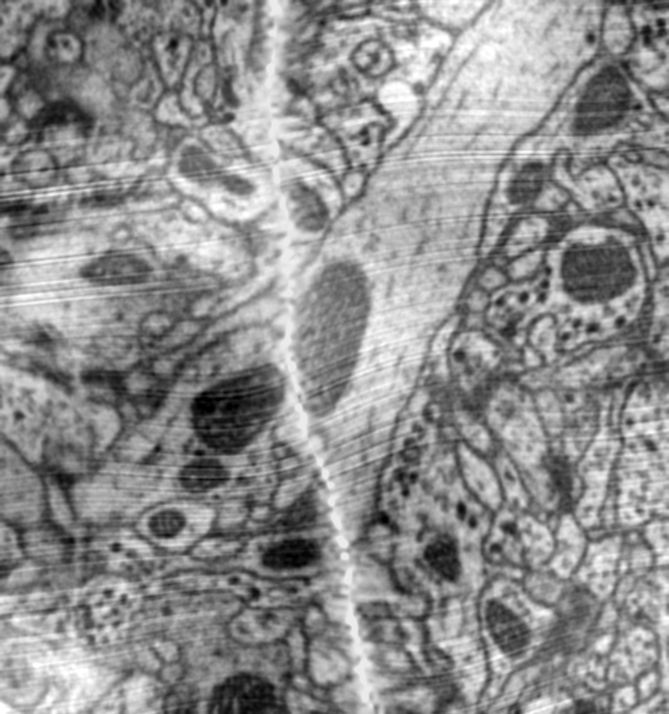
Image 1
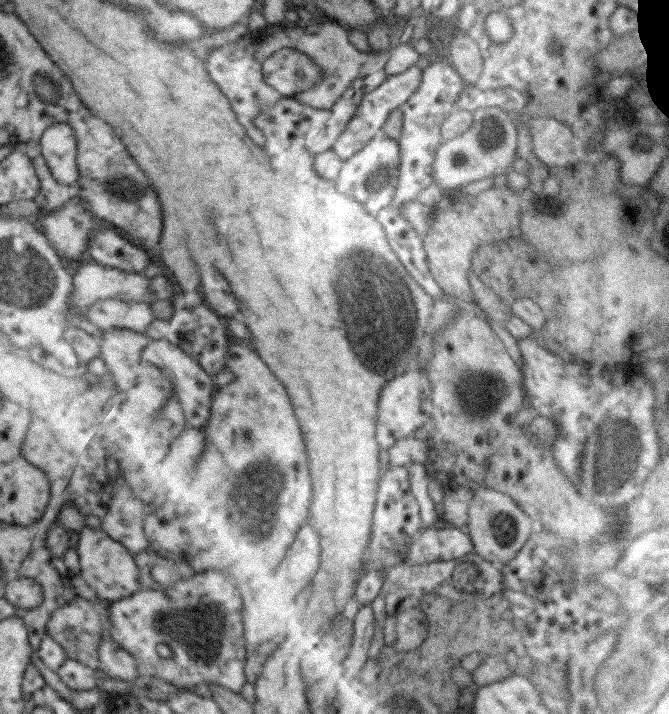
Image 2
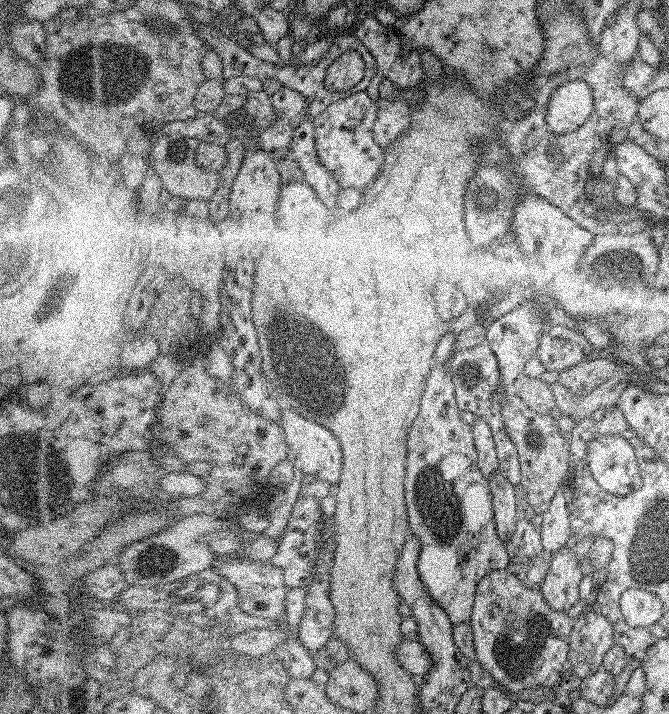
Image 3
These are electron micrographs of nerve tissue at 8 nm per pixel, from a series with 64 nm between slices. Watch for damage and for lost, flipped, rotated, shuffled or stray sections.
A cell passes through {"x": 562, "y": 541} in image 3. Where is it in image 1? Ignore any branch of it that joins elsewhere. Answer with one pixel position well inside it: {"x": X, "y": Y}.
{"x": 571, "y": 539}

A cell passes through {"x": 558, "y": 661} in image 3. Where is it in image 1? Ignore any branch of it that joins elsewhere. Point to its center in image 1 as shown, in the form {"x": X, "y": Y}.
{"x": 514, "y": 630}

